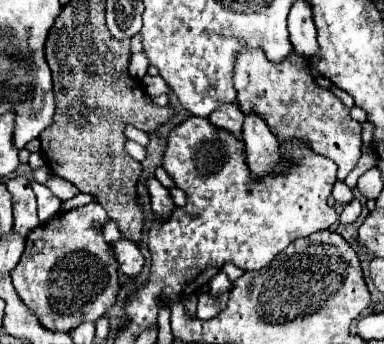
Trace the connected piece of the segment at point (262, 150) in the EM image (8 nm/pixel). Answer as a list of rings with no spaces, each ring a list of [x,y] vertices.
[[[254,112],[250,116],[244,116],[242,136],[252,176],[272,174],[288,166],[280,158],[276,136],[270,132],[270,128],[260,116],[254,116]]]

